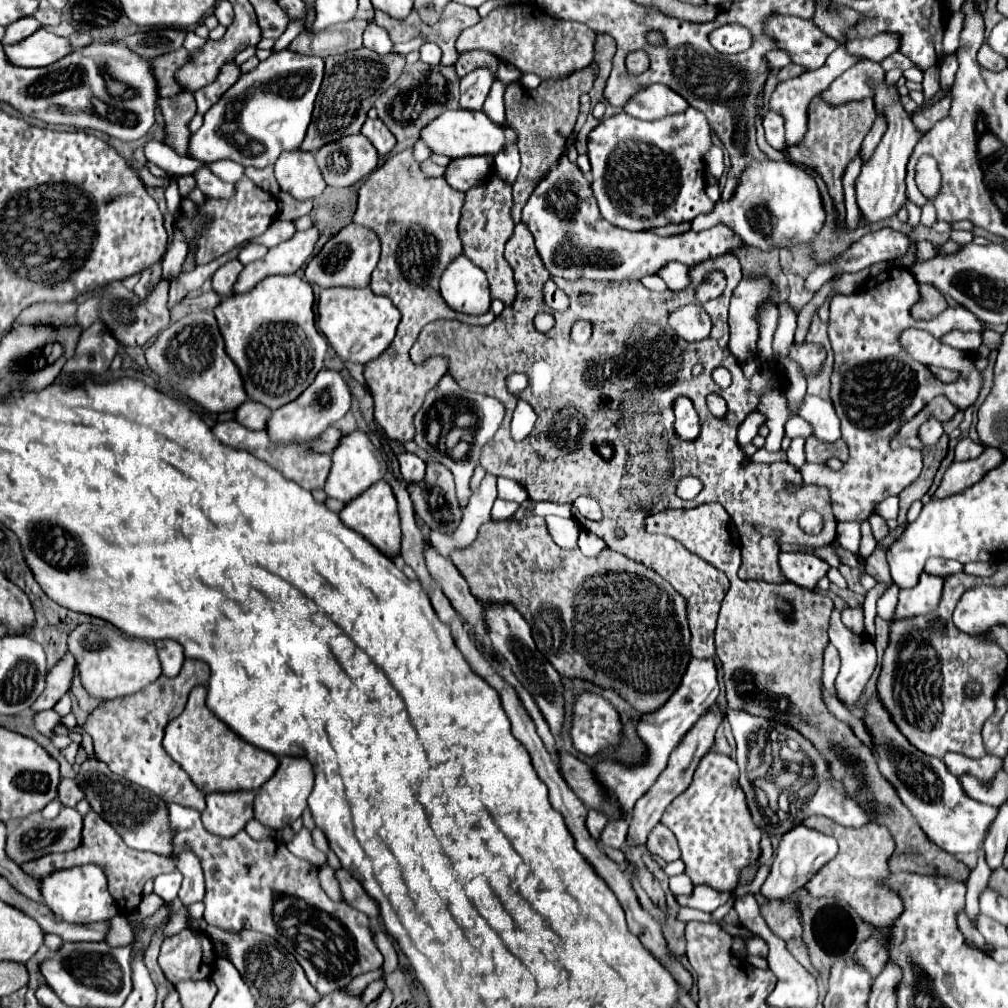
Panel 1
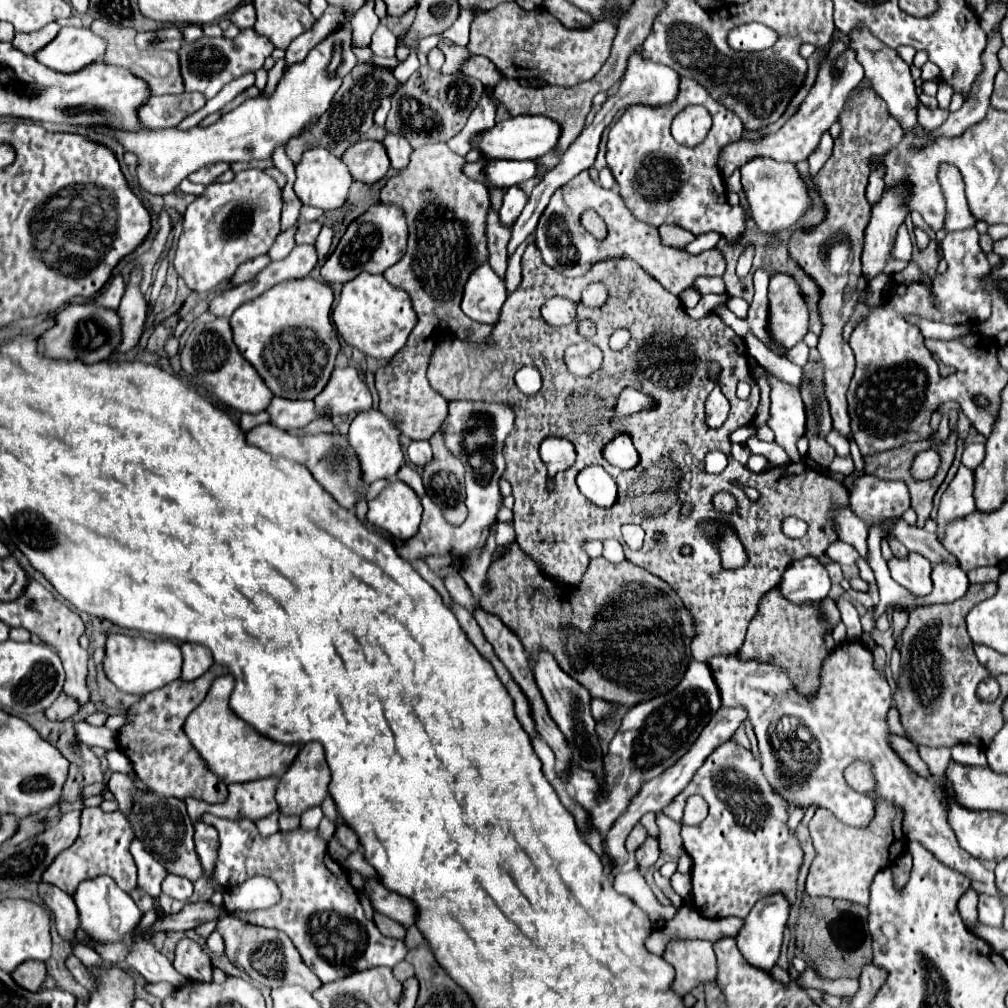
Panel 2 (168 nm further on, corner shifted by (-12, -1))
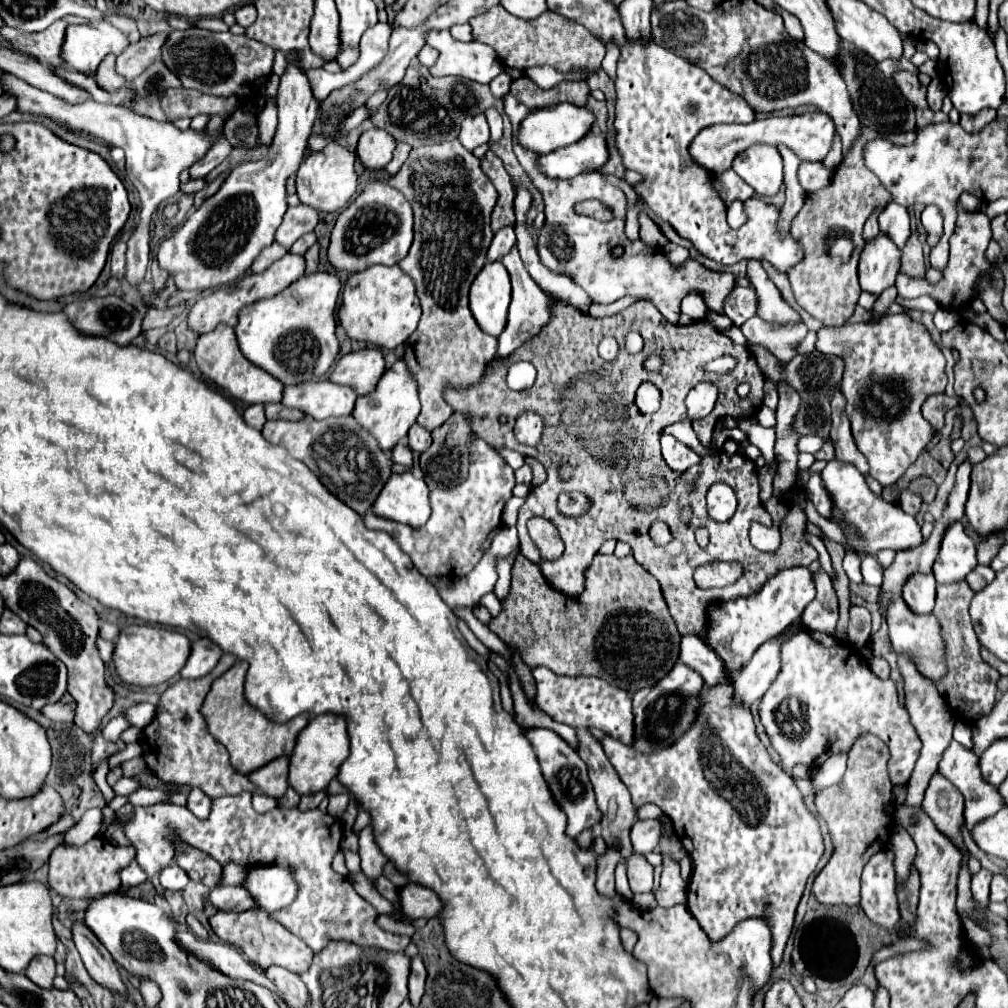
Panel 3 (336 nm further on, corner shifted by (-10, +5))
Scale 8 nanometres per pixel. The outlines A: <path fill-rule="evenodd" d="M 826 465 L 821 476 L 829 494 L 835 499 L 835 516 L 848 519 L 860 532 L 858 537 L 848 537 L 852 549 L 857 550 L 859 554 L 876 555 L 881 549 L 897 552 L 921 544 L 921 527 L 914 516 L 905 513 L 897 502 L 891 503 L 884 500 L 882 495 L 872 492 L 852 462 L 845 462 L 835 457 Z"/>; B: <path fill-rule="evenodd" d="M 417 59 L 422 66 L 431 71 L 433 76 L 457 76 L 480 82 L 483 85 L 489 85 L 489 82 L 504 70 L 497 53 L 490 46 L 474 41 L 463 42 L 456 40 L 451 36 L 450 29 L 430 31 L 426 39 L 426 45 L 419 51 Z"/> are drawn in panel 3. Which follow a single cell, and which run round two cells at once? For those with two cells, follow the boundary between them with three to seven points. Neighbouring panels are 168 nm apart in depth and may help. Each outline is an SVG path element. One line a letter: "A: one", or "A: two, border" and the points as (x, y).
A: one
B: two, border (426, 45), (432, 46), (438, 53), (432, 65), (427, 68)

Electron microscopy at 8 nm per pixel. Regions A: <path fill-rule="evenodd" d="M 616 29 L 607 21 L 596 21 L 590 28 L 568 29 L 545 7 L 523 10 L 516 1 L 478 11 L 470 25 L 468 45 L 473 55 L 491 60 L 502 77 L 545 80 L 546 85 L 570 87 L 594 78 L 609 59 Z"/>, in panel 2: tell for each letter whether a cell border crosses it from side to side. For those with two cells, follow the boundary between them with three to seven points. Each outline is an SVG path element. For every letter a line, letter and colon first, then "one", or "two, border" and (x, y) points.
A: one

